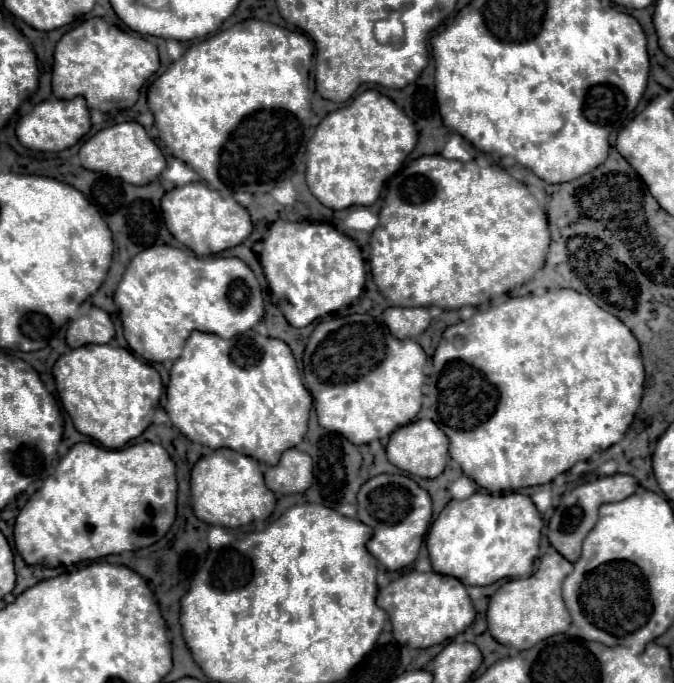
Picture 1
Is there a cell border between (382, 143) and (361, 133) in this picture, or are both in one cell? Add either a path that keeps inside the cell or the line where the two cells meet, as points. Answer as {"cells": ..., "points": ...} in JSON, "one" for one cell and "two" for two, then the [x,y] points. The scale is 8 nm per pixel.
{"cells":"one","points":[[374,146]]}

